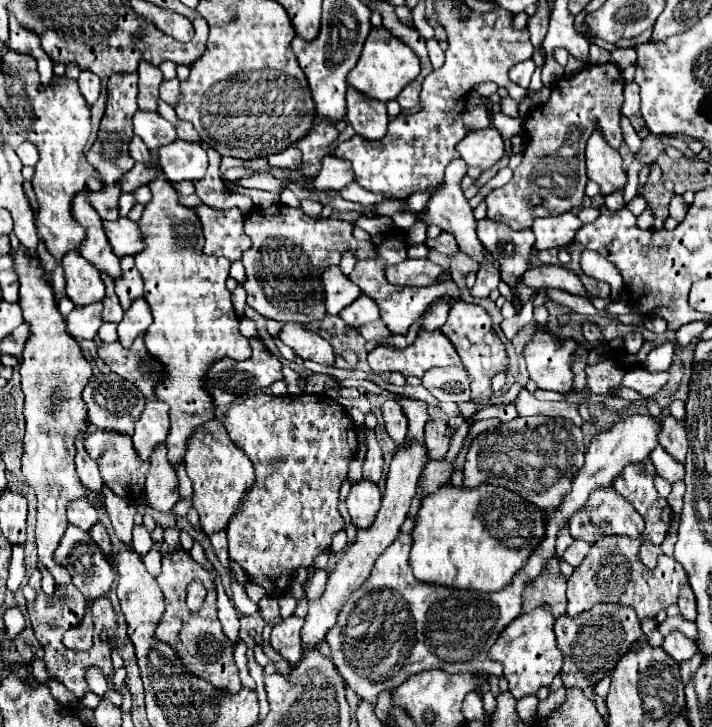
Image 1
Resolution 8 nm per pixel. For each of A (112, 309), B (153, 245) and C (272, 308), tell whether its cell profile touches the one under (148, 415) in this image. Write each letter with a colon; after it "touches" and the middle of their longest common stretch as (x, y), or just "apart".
A: apart
B: touches (168, 413)
C: apart

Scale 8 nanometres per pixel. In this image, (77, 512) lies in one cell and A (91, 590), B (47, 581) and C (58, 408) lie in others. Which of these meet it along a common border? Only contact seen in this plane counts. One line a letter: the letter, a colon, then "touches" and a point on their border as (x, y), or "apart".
A: touches (78, 528)
B: apart
C: touches (67, 508)

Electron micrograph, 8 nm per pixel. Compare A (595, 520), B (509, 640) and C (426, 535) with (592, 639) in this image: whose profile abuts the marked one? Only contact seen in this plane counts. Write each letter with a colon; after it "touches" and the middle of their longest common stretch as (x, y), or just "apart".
A: apart
B: touches (557, 646)
C: apart

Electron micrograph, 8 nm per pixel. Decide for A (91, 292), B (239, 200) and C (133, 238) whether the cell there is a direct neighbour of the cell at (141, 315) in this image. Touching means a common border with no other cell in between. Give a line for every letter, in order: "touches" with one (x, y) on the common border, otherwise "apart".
A: apart
B: apart
C: apart

